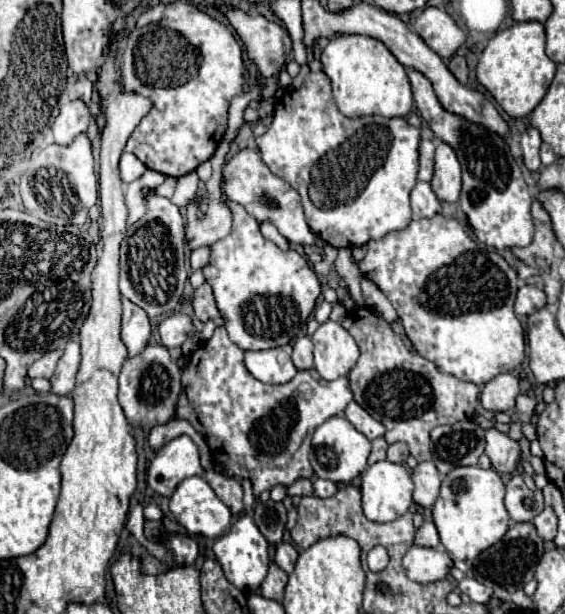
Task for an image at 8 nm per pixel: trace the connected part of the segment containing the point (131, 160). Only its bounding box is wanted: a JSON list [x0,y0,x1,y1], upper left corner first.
[120,153,146,181]

